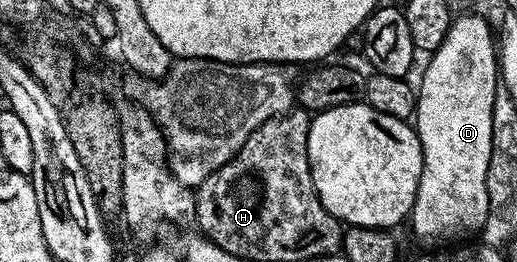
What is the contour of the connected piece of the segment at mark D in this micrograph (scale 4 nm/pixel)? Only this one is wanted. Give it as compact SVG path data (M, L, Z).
M461 16L454 19L453 24L447 30L447 38L437 48L436 52L428 57L429 65L421 76L421 88L417 92L417 111L415 113L415 131L421 143L421 177L417 187L417 197L413 203L411 221L413 220L413 232L425 244L429 246L453 246L458 242L468 241L476 237L482 231L485 219L489 212L487 194L487 172L491 162L492 150L492 107L495 106L495 96L499 85L499 48L495 43L495 32L489 29L489 24L481 16Z

